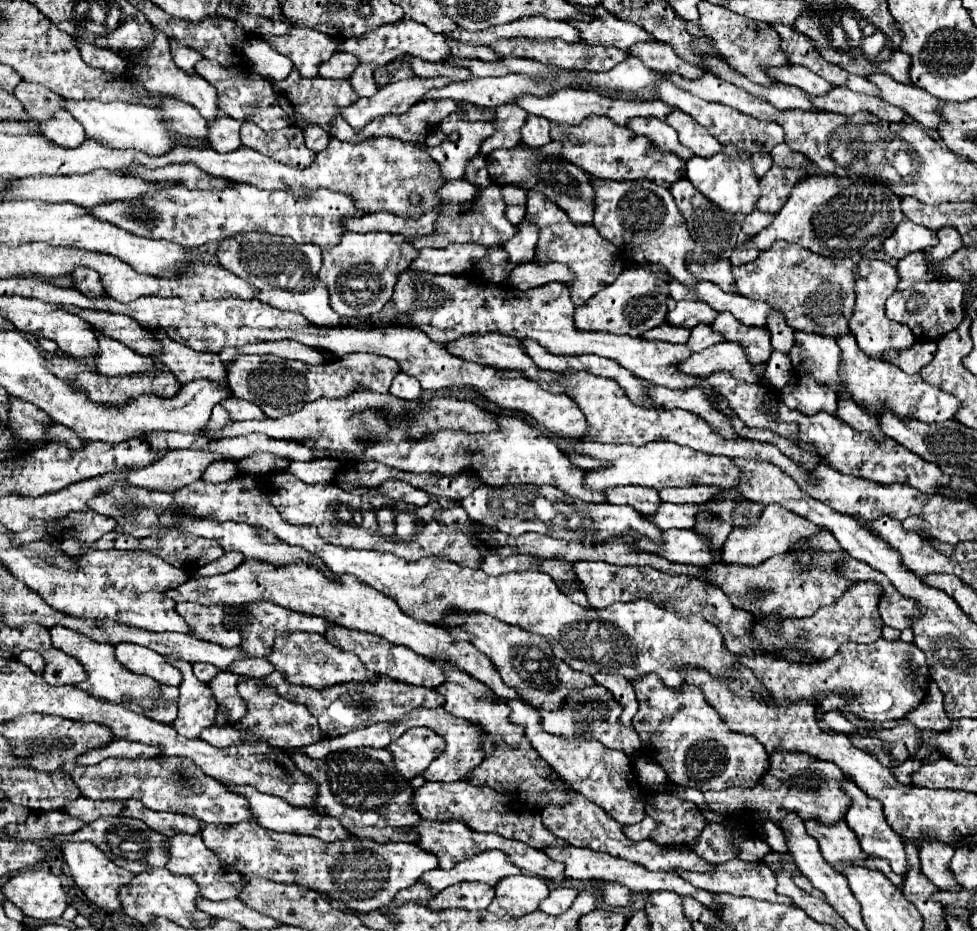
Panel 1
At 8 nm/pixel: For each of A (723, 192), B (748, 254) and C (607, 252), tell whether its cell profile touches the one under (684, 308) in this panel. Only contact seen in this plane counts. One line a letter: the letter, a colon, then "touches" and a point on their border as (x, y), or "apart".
A: apart
B: apart
C: apart

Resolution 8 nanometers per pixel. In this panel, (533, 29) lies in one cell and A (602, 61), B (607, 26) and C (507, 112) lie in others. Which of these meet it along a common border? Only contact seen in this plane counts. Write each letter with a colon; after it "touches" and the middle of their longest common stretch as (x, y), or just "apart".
A: touches (536, 39)
B: touches (574, 28)
C: apart

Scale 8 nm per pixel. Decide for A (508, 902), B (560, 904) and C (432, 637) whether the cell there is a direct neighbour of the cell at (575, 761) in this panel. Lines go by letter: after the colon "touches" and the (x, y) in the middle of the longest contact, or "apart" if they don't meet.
A: apart
B: apart
C: touches (512, 699)

